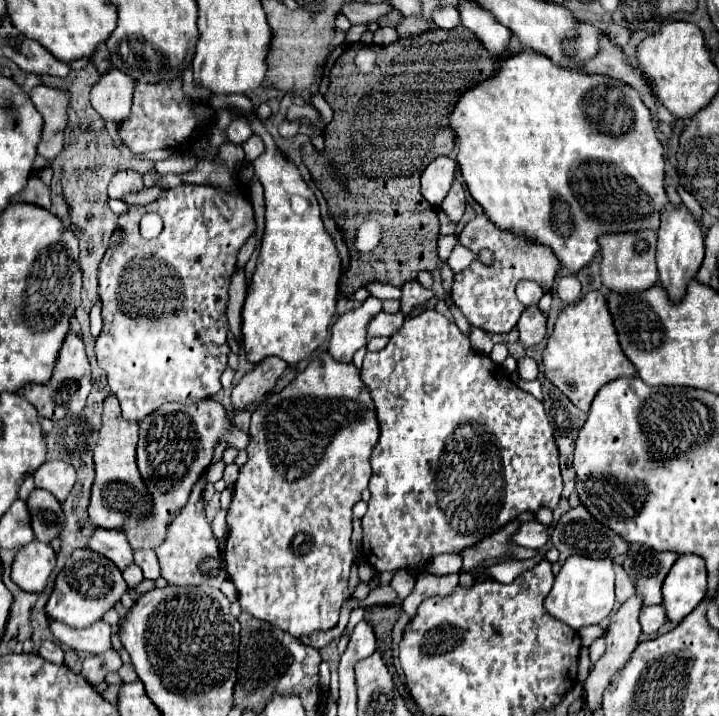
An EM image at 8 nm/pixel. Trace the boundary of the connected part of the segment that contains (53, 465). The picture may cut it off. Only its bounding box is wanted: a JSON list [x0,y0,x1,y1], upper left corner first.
[33,460,77,502]

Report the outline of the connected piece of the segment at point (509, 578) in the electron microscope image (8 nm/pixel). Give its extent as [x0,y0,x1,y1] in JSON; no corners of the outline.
[484,552,545,584]

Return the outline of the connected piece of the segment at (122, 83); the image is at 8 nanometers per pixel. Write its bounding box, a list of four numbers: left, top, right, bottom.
[91,68,135,122]

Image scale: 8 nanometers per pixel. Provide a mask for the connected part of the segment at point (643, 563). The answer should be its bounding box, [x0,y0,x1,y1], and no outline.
[623,544,675,606]

